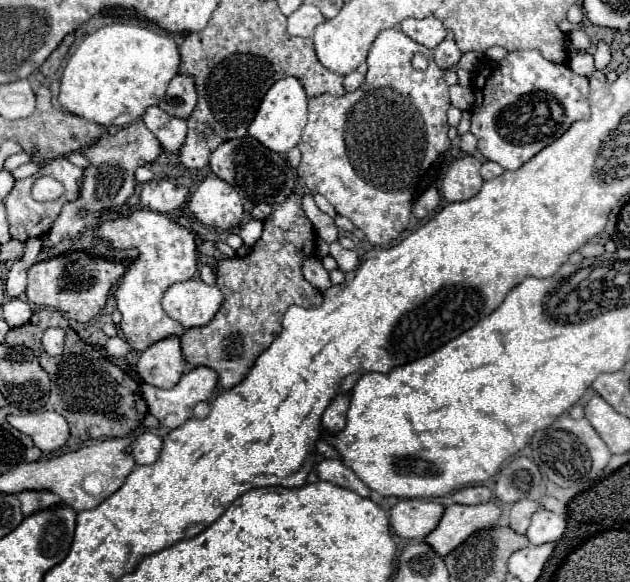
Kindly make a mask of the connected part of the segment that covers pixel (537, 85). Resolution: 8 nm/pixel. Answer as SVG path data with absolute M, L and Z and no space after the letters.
M516 50L508 52L498 62L488 62L476 70L472 80L476 96L472 108L472 134L478 138L478 150L486 160L498 162L506 170L516 170L536 156L542 148L560 138L574 120L590 118L588 108L588 78L574 74L568 66L546 60L538 50Z

